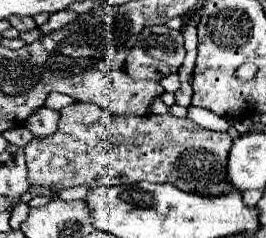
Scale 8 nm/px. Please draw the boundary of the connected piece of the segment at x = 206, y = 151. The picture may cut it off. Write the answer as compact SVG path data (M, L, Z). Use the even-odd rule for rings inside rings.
M74 102L60 110L58 130L52 136L34 136L26 146L26 164L30 170L28 182L44 188L70 188L78 184L86 186L114 186L114 184L136 184L136 182L170 182L180 190L190 190L206 196L228 194L232 188L224 184L224 164L228 162L228 148L232 138L226 132L214 132L198 126L190 118L176 118L172 114L156 116L112 116L96 104Z

